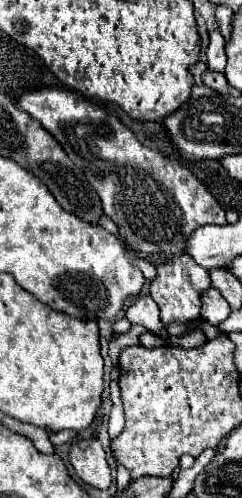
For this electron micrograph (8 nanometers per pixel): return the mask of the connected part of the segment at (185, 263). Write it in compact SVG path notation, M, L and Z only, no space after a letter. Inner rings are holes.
M42 88L24 92L18 104L34 120L38 120L66 150L86 174L88 184L102 200L102 210L108 214L122 234L122 238L140 254L164 256L164 264L154 264L156 276L150 282L150 296L160 306L160 320L164 326L180 322L188 324L200 316L202 294L212 286L210 270L194 262L186 252L188 238L196 228L206 224L226 224L224 210L214 196L180 166L138 142L116 116L100 106L90 104L80 94L66 88Z

